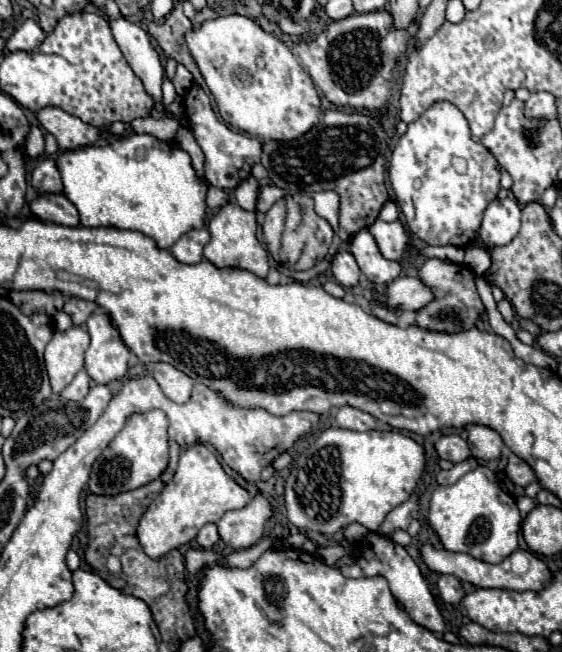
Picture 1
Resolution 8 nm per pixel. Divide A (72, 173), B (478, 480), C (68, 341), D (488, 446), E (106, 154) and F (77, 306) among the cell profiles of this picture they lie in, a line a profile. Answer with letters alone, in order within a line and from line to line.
A E
B
C
D
F

